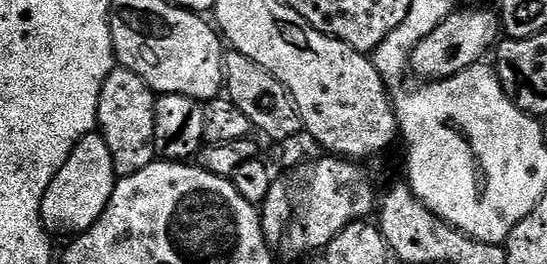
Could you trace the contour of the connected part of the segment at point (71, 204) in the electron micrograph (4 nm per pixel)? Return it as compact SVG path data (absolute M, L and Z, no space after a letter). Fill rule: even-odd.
M99 132L88 133L76 144L74 151L70 151L66 163L62 163L50 187L46 187L46 195L42 199L42 211L40 212L44 228L52 235L85 233L100 218L102 211L106 211L117 180L110 147L106 147Z

